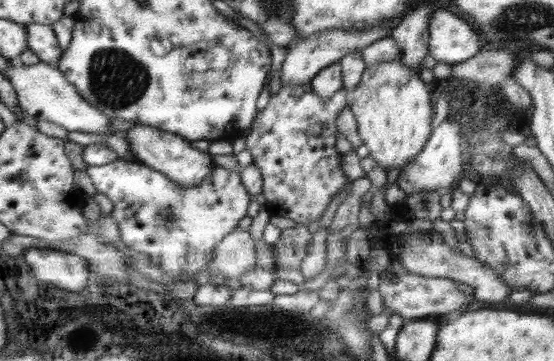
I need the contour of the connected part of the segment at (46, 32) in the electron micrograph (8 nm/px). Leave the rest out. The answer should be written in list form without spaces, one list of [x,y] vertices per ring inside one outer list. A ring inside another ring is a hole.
[[[26,24],[26,34],[28,34],[28,49],[32,50],[40,58],[40,62],[56,67],[63,51],[58,45],[52,26]]]

